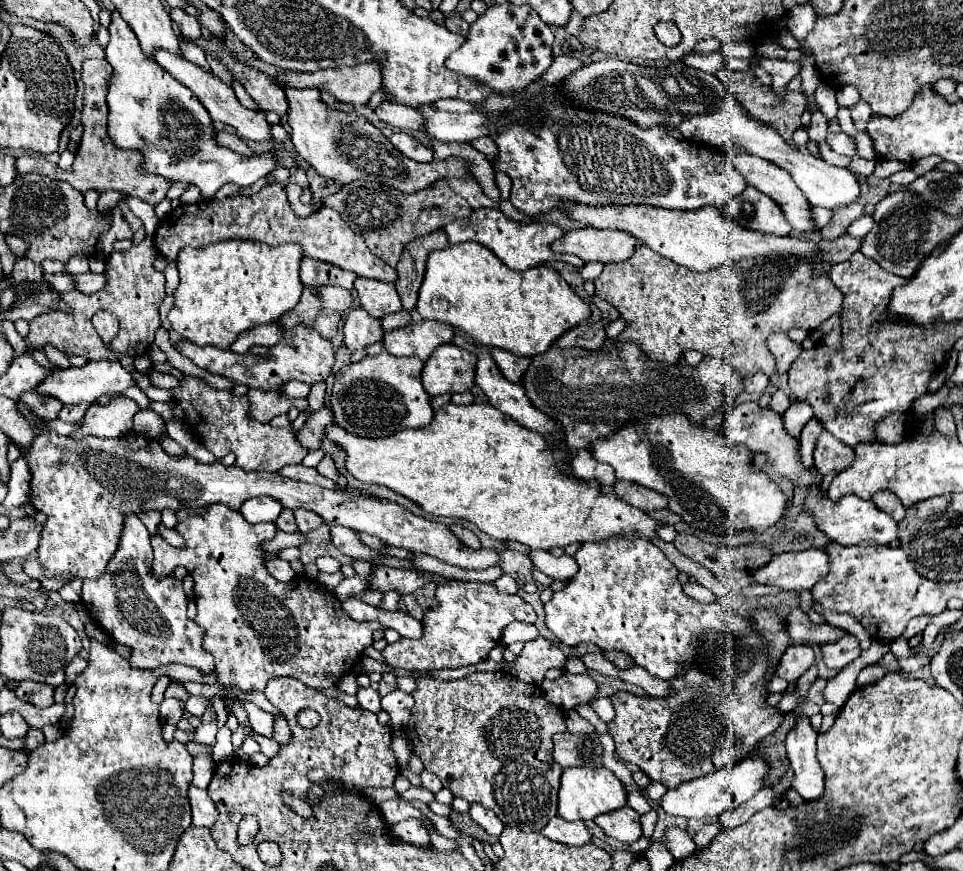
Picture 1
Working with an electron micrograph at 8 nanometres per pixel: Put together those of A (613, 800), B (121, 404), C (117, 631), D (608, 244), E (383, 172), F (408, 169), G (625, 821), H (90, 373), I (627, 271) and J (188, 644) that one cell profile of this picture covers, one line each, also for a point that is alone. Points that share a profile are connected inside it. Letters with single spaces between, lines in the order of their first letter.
A
B
C J
D
E F
G
H
I

